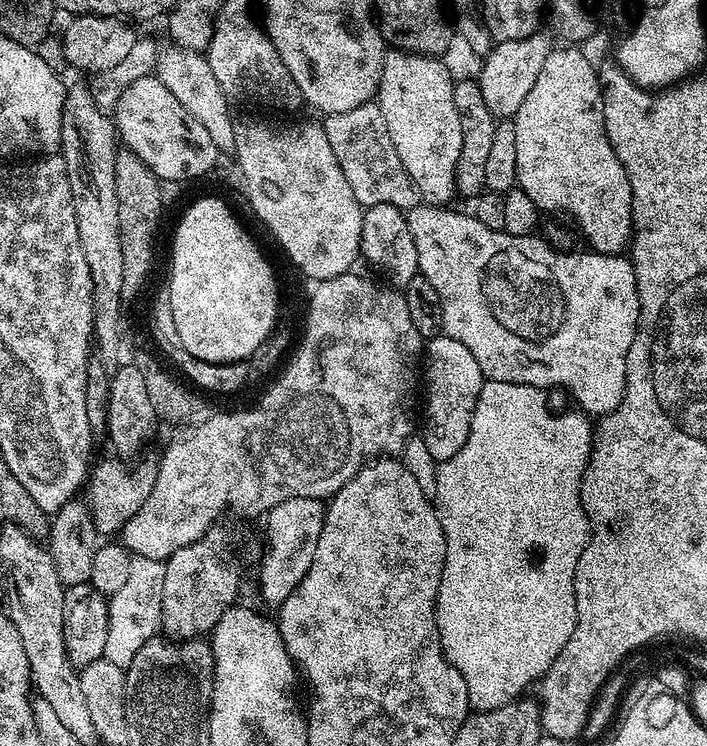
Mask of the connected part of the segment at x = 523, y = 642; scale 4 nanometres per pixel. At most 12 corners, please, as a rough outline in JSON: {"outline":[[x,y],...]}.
{"outline":[[485,380],[439,461],[436,625],[477,712],[577,621],[583,411]]}

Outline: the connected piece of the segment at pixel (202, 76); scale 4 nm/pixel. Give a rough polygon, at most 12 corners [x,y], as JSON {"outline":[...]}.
{"outline":[[156,52],[155,75],[231,153],[233,121],[207,55]]}

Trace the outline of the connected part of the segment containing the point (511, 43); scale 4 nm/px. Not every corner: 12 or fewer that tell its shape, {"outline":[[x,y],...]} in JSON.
{"outline":[[544,30],[502,40],[478,75],[492,115],[509,119],[554,40]]}

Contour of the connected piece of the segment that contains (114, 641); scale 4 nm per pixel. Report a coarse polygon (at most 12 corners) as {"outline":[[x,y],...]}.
{"outline":[[133,555],[108,600],[104,659],[127,670],[161,631],[163,560]]}

